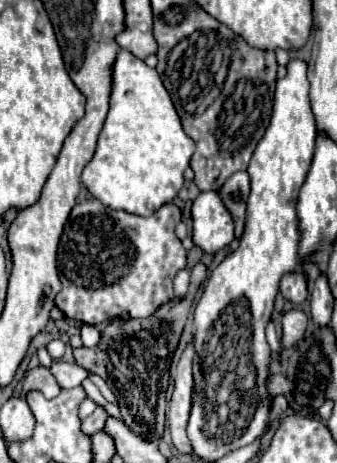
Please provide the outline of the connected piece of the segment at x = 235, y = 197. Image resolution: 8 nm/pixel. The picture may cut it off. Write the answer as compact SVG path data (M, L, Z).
M246 171L234 173L218 191L220 199L224 201L226 209L230 211L236 227L236 237L242 235L244 229L244 219L246 219L246 203L250 195L250 177Z

